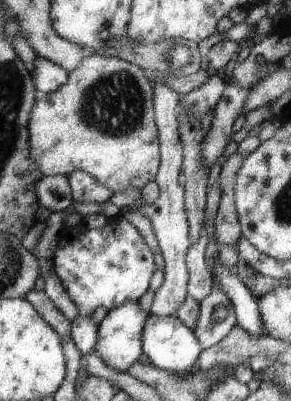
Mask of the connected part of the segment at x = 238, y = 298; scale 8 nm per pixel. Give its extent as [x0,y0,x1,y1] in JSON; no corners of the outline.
[213,259,266,336]

